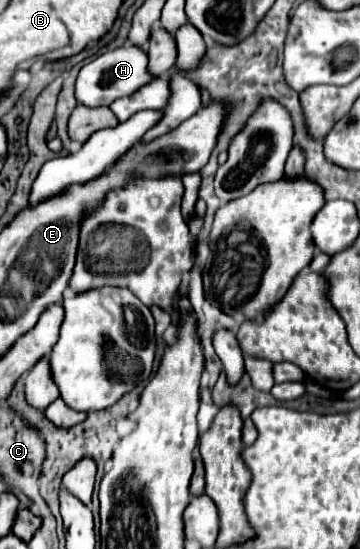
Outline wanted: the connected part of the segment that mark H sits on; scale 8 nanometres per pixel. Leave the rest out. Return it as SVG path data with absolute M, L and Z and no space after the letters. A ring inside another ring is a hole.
M124 44L120 48L108 50L88 64L82 66L76 80L76 100L86 106L110 106L116 98L132 96L138 88L148 84L152 76L148 76L148 54L144 48L136 48L134 44Z

